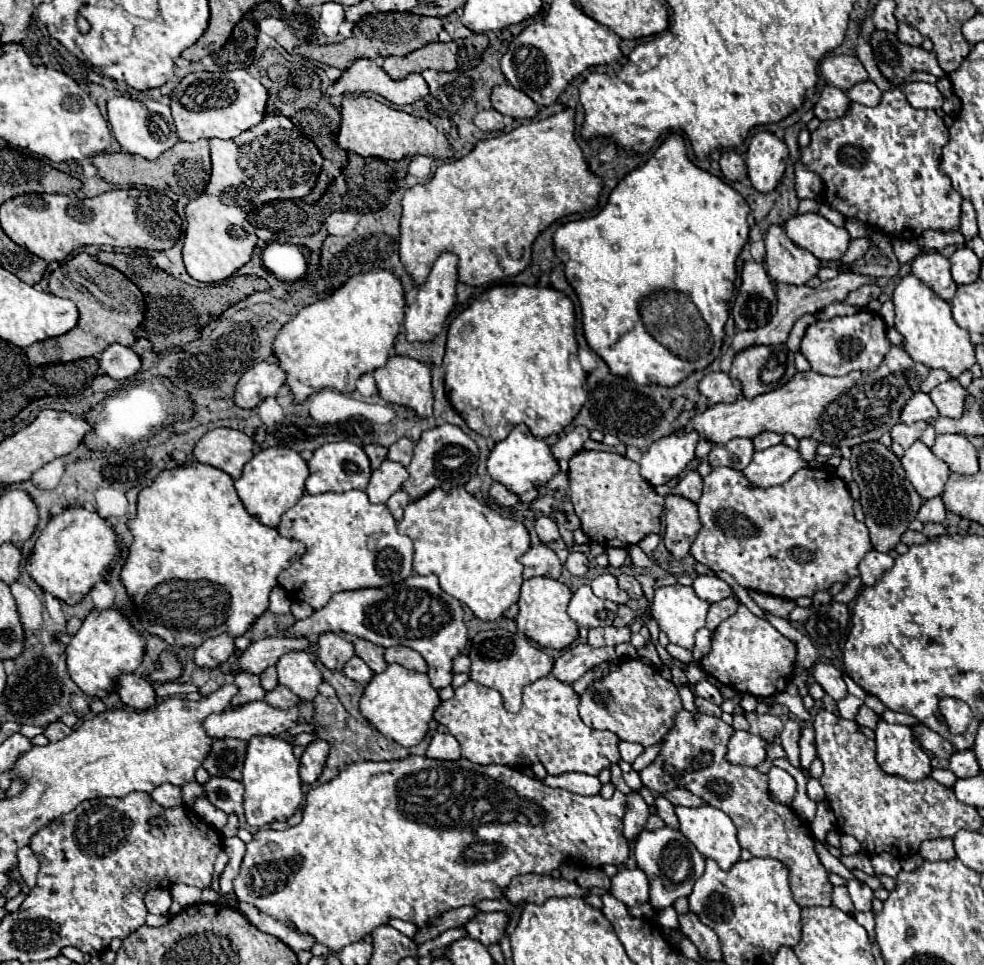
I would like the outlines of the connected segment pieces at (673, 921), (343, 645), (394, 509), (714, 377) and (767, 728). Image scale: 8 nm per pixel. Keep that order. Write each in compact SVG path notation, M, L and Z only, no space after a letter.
M669 906L669 908L661 910L661 912L657 914L657 922L659 922L661 928L677 928L677 926L679 926L679 920L677 920L675 908Z
M325 632L317 640L317 654L319 654L319 660L323 662L325 668L341 672L343 666L347 664L347 660L355 652L353 652L353 644L349 642L349 638L345 638L343 634Z
M403 490L395 492L395 494L387 500L387 506L389 506L389 510L391 510L391 514L393 514L393 518L395 518L397 522L401 522L403 510L405 510L407 504L409 504L409 496L407 496Z
M709 372L699 382L699 392L713 404L731 404L741 394L741 384L723 372Z
M747 714L745 718L751 724L751 732L767 742L773 742L773 738L783 730L783 722L773 714Z

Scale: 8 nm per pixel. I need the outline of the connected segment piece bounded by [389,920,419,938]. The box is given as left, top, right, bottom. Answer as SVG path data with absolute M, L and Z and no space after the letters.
M389 920L389 924L391 924L393 928L397 928L401 934L409 936L409 938L415 938L415 934L419 932L419 928L417 928L415 924L411 924L411 922L405 922L405 920Z

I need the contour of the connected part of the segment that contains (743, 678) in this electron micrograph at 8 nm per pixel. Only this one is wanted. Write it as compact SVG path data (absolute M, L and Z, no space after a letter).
M739 606L739 610L723 620L713 632L713 646L701 660L701 668L721 684L743 694L773 696L775 692L783 692L789 684L795 656L797 648L791 640L779 634L767 620L751 614L747 606Z

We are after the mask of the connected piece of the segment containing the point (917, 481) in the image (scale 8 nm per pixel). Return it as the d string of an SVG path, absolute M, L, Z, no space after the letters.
M917 440L911 448L905 450L901 466L907 480L923 500L941 496L943 484L949 478L949 468L947 464L943 464L943 460L935 460L935 456L931 456L931 450L923 442Z

